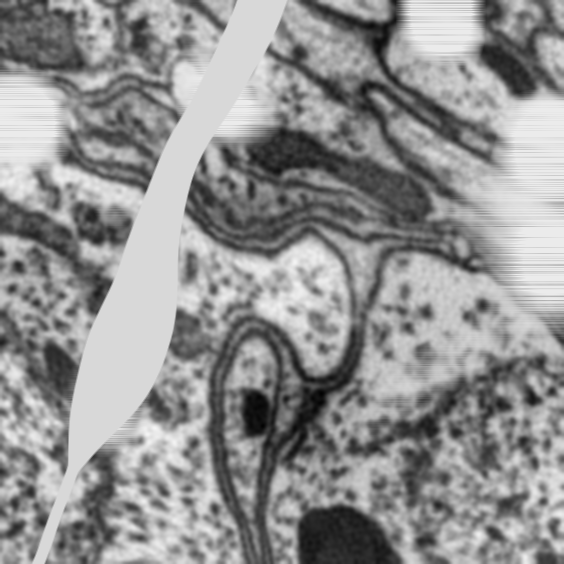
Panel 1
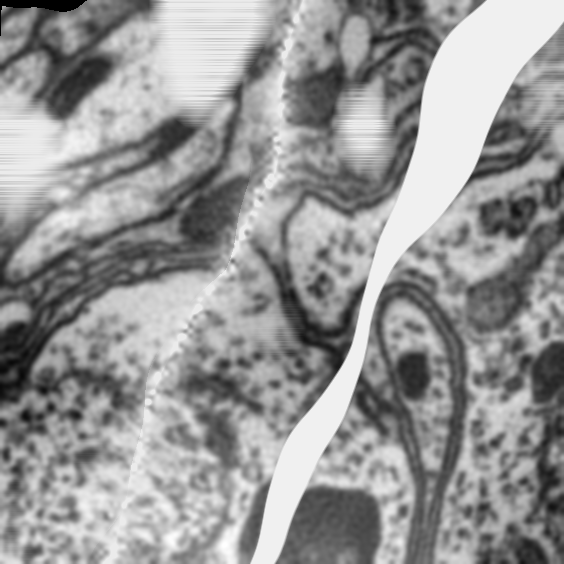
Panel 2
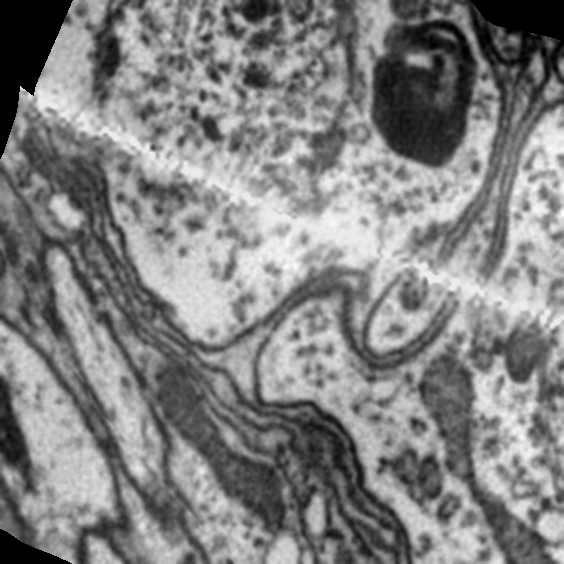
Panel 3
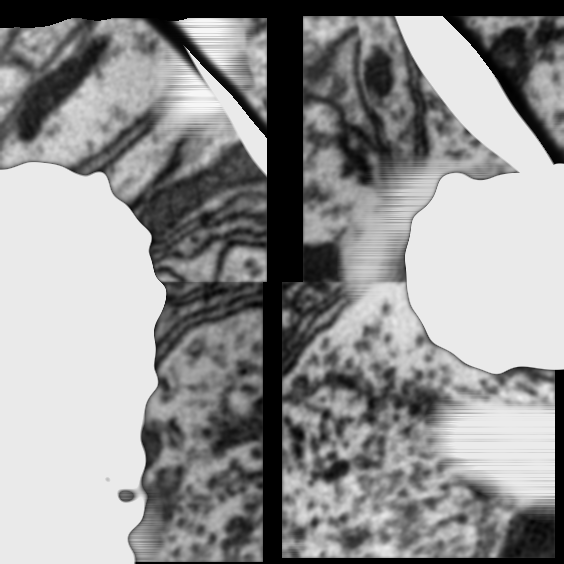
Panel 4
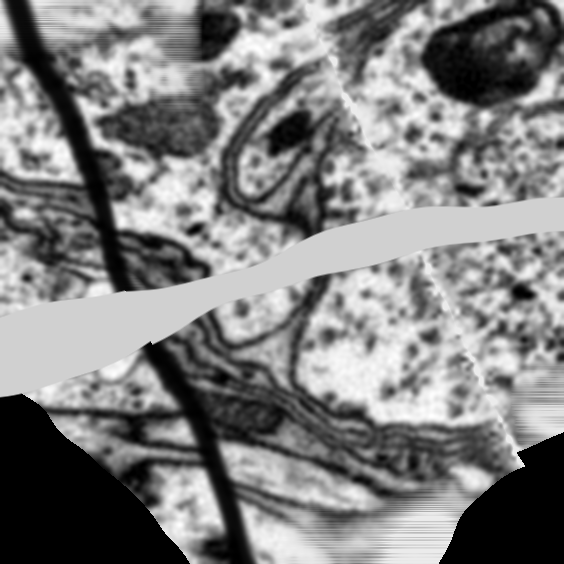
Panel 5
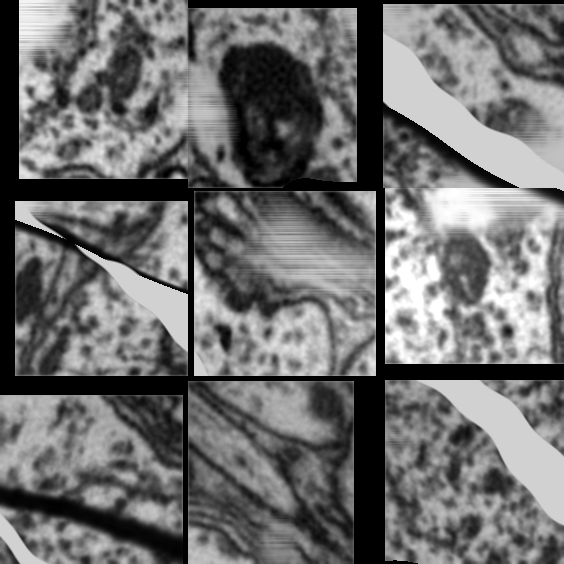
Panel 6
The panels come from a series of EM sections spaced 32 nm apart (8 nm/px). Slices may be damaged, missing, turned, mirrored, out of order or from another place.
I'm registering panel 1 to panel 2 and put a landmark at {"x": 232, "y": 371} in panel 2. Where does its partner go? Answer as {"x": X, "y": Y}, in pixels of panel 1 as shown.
{"x": 395, "y": 414}

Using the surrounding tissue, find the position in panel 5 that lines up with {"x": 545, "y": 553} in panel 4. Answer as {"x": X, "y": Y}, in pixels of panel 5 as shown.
{"x": 490, "y": 61}

